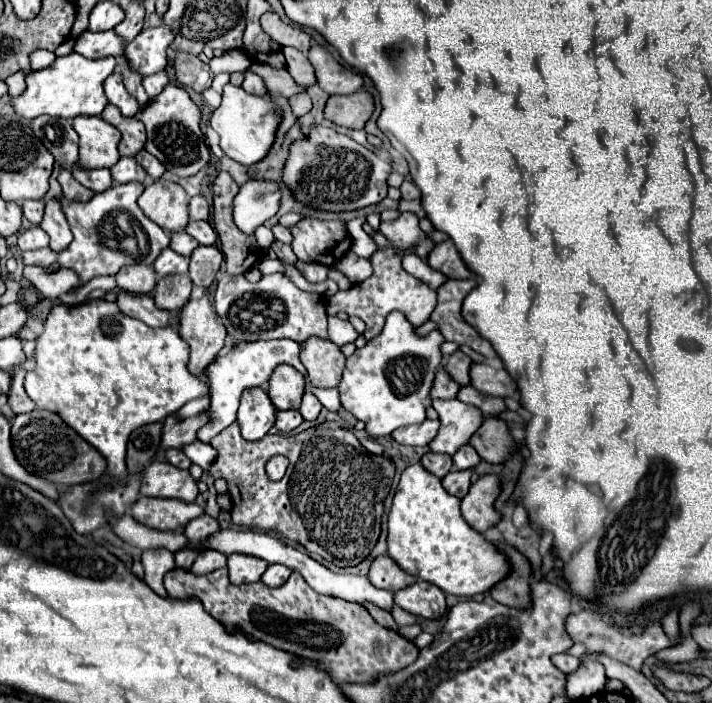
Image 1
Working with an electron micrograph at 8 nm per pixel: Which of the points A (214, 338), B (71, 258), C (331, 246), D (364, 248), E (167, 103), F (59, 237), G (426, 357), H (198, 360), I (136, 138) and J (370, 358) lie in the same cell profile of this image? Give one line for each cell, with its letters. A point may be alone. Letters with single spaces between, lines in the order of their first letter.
A H
B
C
D
E
F
G J
I

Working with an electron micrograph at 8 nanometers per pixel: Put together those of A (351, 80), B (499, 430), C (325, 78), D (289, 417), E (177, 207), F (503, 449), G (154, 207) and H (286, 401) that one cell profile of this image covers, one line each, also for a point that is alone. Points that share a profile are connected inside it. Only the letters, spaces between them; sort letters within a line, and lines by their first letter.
A C
B F
D
E G
H

